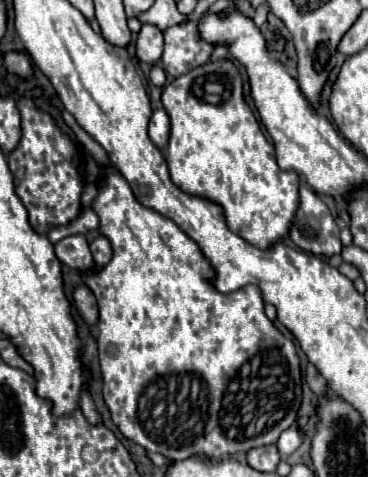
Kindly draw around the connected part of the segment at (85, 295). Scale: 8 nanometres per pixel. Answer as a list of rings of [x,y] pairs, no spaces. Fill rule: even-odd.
[[[78,287],[74,291],[74,301],[78,307],[78,313],[90,323],[94,325],[98,319],[98,307],[96,307],[96,299],[92,295],[92,291],[88,287]]]

